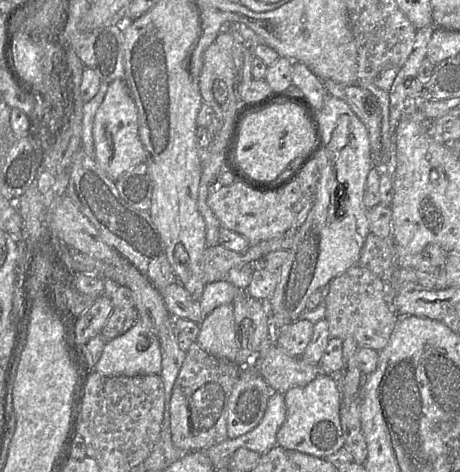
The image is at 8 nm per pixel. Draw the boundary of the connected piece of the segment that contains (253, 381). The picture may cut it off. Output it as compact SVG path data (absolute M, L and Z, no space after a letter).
M241 373L228 403L227 437L237 438L261 421L272 390L256 373Z

